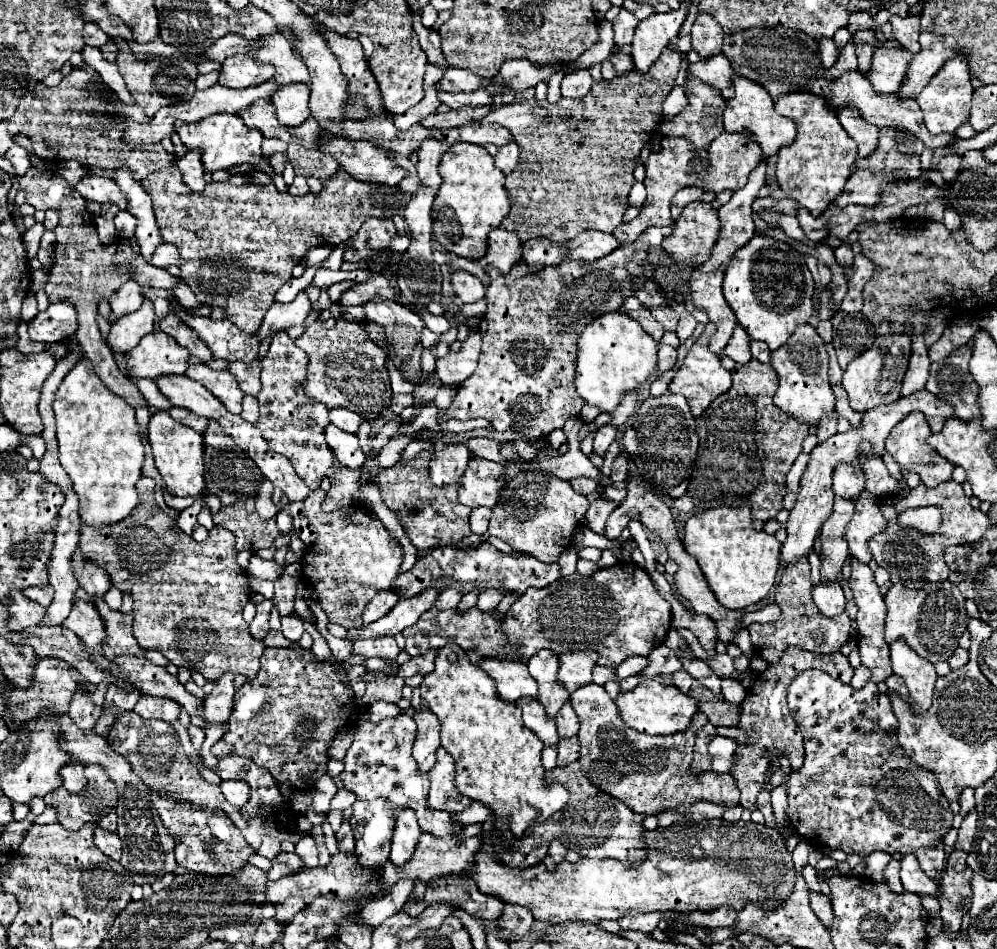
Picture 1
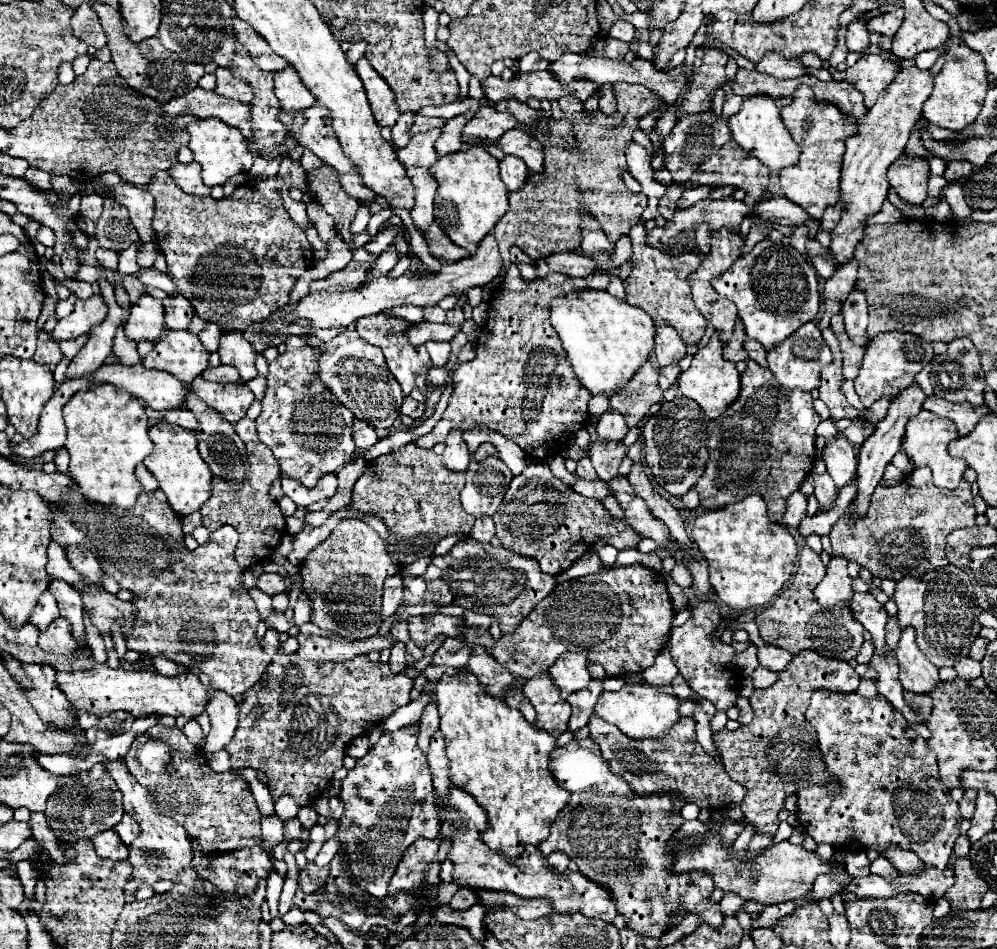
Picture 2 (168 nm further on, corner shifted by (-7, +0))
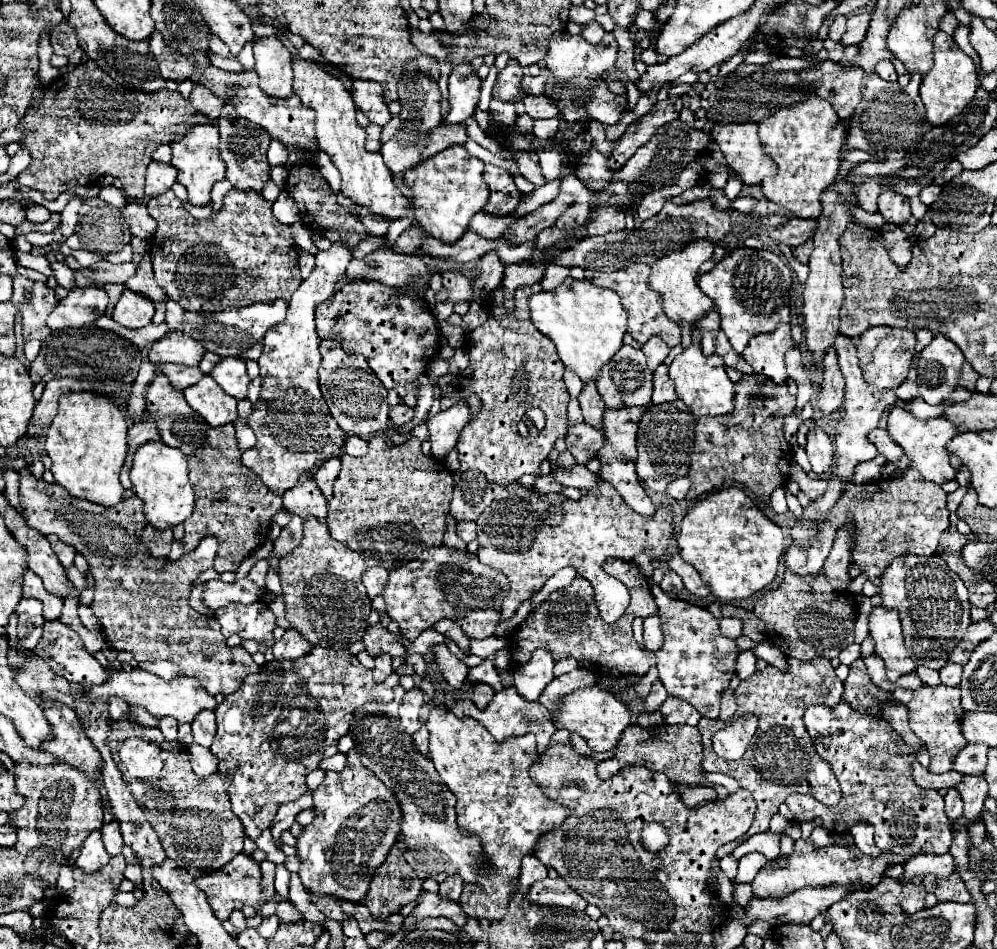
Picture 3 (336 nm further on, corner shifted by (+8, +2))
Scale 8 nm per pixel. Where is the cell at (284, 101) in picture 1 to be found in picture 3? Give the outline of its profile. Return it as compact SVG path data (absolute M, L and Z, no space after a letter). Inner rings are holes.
M277 35L255 41L255 71L259 73L259 87L273 97L287 97L293 93L291 53Z

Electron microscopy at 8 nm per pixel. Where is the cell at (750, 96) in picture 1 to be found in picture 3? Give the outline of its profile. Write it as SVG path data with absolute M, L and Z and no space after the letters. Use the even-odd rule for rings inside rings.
M755 123L715 125L711 137L725 155L731 171L737 173L745 185L759 185L765 177L777 173L773 159L763 153Z

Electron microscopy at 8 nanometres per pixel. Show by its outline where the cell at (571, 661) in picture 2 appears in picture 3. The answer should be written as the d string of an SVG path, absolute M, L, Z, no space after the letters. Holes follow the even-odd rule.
M545 649L535 651L531 655L529 663L525 663L525 667L517 667L513 671L517 693L527 701L537 701L541 691L553 679L553 665L555 665L555 661L549 651L545 651Z

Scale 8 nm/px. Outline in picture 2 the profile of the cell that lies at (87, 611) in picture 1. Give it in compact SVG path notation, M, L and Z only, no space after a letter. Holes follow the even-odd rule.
M52 579L48 589L58 601L60 615L72 623L72 637L76 637L76 641L84 641L86 639L86 627L82 621L82 611L84 611L82 593L62 579Z

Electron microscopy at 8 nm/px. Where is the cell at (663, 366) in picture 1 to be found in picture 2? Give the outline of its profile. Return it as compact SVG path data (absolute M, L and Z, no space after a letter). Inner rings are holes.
M676 363L676 365L666 365L666 367L662 367L662 369L660 369L660 389L662 389L662 391L668 389L668 387L676 381L678 375L680 375L678 363Z

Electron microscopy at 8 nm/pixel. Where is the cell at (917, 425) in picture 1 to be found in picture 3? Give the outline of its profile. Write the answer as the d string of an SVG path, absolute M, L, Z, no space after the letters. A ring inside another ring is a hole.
M895 405L891 409L891 413L889 413L889 419L887 419L887 433L911 457L911 467L917 469L923 475L923 479L933 481L937 485L955 479L957 471L951 467L949 453L945 449L945 445L959 433L957 427L951 421L947 421L945 417L937 417L937 419L917 419L909 411L905 411L905 409L901 409L901 407Z

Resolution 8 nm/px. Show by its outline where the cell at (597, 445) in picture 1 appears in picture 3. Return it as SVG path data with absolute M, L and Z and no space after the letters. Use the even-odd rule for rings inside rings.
M585 383L577 399L579 399L581 411L583 411L585 423L601 431L601 421L603 421L605 403L603 403L601 395L597 393L597 389L595 389L595 383Z

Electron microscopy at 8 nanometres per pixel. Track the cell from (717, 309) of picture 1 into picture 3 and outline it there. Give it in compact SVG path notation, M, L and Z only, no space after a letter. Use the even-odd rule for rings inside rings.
M697 239L693 243L689 243L685 249L675 251L671 255L663 255L659 257L653 265L651 265L651 273L649 273L649 287L653 291L657 291L661 295L663 301L663 311L669 319L673 319L675 323L695 323L703 313L707 313L713 303L707 295L701 293L701 289L697 285L683 285L683 275L697 275L697 269L703 261L711 259L713 255L713 243L709 239Z

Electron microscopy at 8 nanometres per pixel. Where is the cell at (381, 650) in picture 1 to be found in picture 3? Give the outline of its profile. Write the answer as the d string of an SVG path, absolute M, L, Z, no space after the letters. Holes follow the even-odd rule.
M379 655L375 659L375 669L373 669L373 679L377 683L385 681L389 675L393 673L393 667L391 667L391 657L389 655Z

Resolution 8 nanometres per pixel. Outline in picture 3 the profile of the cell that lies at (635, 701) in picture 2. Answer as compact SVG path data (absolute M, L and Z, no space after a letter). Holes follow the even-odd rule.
M585 687L581 691L573 691L573 695L567 695L551 713L551 721L557 729L567 729L581 735L595 753L603 753L619 743L623 729L631 725L633 719L627 705L619 701L617 695L599 687Z

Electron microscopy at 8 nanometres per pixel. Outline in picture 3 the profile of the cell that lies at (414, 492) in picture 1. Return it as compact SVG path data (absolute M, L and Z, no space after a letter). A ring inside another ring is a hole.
M383 437L369 439L369 451L363 457L341 457L341 473L333 487L333 497L327 501L327 521L333 539L347 543L353 551L359 551L367 567L381 565L387 571L401 567L401 563L417 559L417 555L427 547L441 547L443 533L447 527L447 513L453 493L451 471L437 459L421 453L421 441L409 439L403 445L389 447Z

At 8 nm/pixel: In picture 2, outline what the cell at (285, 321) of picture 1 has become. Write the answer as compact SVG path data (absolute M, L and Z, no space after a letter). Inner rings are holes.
M348 263L344 269L332 273L328 279L318 279L310 283L310 293L312 291L350 291L356 289L364 283L366 271L372 269L372 265L358 265L358 263Z

